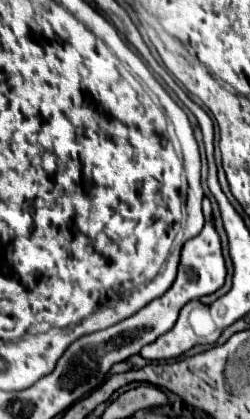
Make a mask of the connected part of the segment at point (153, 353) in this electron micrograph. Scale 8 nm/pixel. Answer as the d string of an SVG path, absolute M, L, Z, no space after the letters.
M190 301L182 311L180 317L176 321L176 325L160 335L154 343L146 345L140 355L144 359L152 359L152 361L160 361L160 359L172 359L172 357L180 357L182 353L186 353L188 349L192 349L196 343L200 343L200 339L194 335L190 323L188 323L188 313L192 311L194 305L200 305L198 301Z

